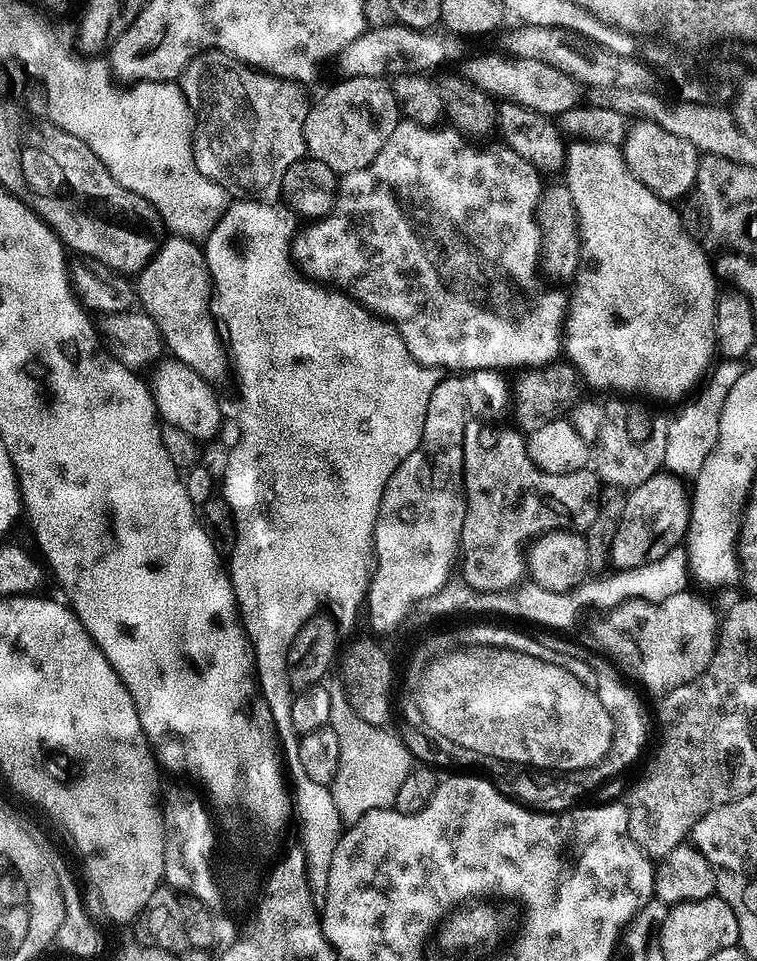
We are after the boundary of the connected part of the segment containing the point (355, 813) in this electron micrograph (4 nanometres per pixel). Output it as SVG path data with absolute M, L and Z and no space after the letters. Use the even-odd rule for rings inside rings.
M347 695L342 698L330 698L330 718L328 719L334 734L338 734L338 774L330 785L330 804L337 808L337 814L345 825L358 822L362 814L379 808L391 808L398 798L398 789L402 786L406 774L410 774L414 761L403 739L388 728L370 726L354 706L350 706Z

